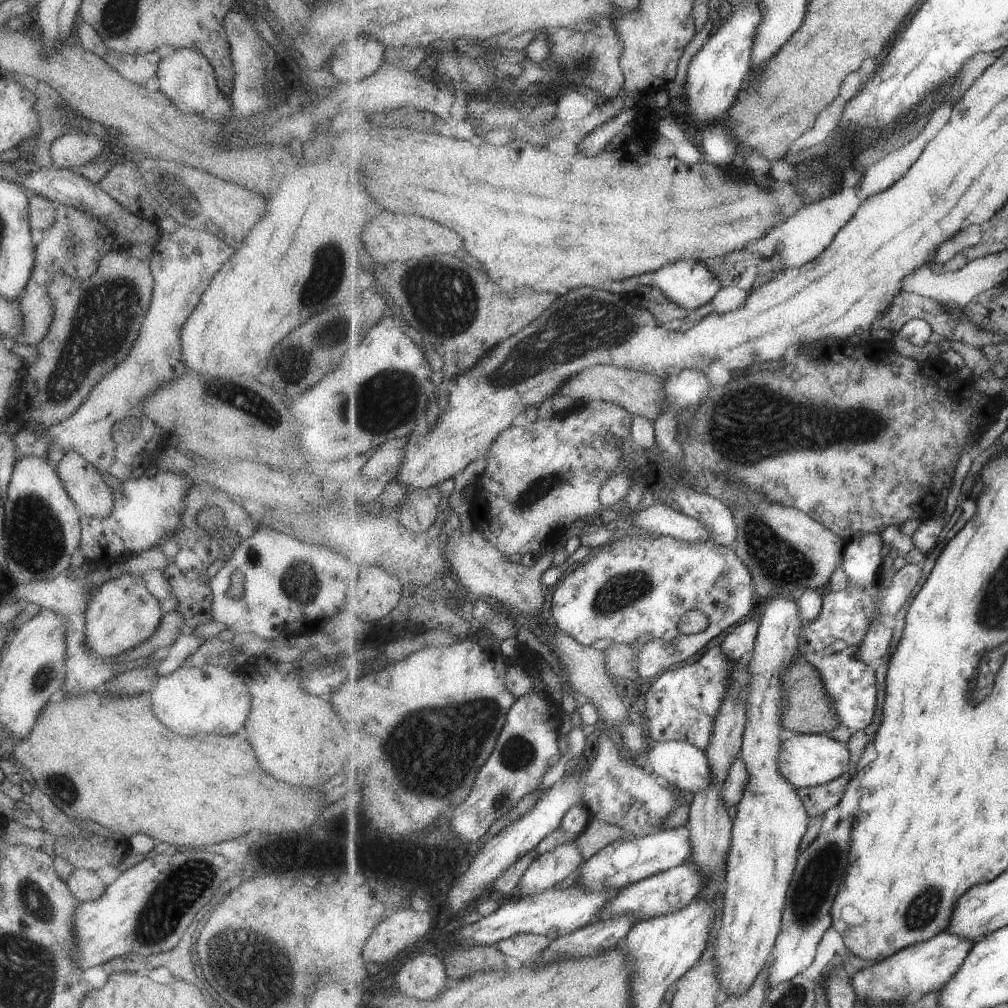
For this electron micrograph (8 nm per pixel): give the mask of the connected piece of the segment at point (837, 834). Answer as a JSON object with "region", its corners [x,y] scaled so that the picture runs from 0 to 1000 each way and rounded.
{"region":[[[849,812],[836,813],[825,825],[814,828],[798,844],[793,853],[790,875],[786,875],[782,903],[778,909],[778,927],[771,935],[765,956],[764,984],[802,962],[811,951],[813,936],[828,919],[826,903],[836,873],[843,859],[843,841]]]}

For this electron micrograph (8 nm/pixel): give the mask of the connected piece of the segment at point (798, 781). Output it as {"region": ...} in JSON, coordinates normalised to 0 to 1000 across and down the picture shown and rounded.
{"region":[[[797,727],[778,736],[773,757],[778,770],[792,783],[815,780],[833,772],[845,754],[843,742],[839,738],[835,740],[835,735],[827,733],[823,728]]]}

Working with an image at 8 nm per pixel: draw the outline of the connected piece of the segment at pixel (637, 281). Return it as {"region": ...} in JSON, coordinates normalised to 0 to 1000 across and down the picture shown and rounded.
{"region":[[[687,257],[661,263],[659,266],[648,271],[624,276],[621,282],[627,288],[631,288],[631,284],[635,284],[635,282],[655,285],[668,299],[676,302],[686,310],[700,304],[702,300],[706,300],[710,293],[714,292],[714,289],[718,287],[712,274],[708,274],[697,260],[690,260]]]}

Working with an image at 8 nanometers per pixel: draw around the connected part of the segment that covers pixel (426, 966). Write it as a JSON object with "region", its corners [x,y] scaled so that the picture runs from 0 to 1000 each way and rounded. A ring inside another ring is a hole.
{"region":[[[417,946],[406,952],[392,971],[398,984],[417,993],[438,988],[444,974],[448,974],[441,952],[427,946]]]}

